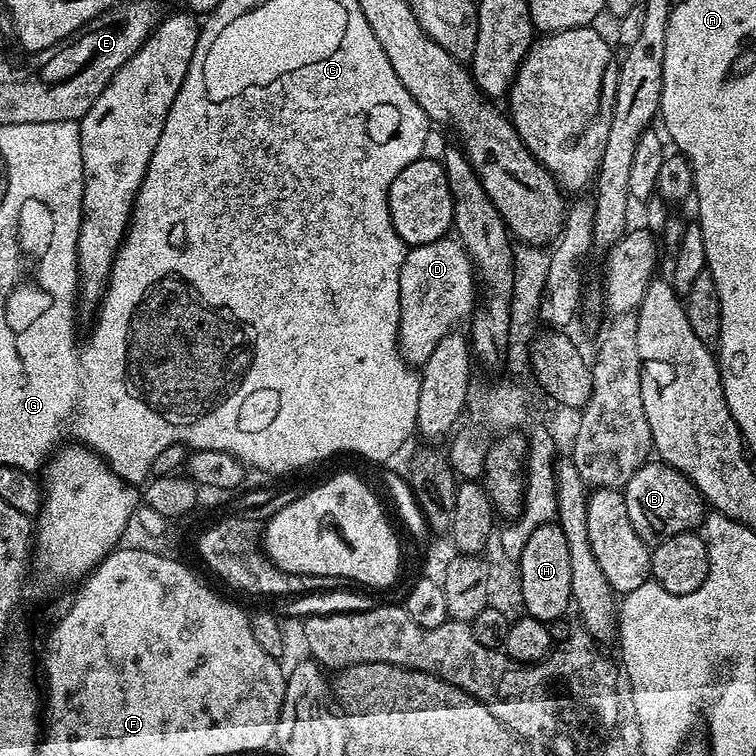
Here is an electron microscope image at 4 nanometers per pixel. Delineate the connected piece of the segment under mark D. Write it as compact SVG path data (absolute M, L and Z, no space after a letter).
M455 238L409 247L398 278L398 294L400 321L396 343L400 345L400 357L409 366L421 366L430 358L434 346L458 325L456 323L467 321L474 311L478 300L478 281L472 259Z

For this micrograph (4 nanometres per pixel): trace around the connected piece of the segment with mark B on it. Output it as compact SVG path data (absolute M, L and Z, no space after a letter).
M649 462L643 464L630 482L626 482L622 489L626 511L630 514L630 526L642 538L645 544L655 546L674 534L682 534L699 529L703 525L706 515L706 505L702 494L678 470L674 470L663 462Z

